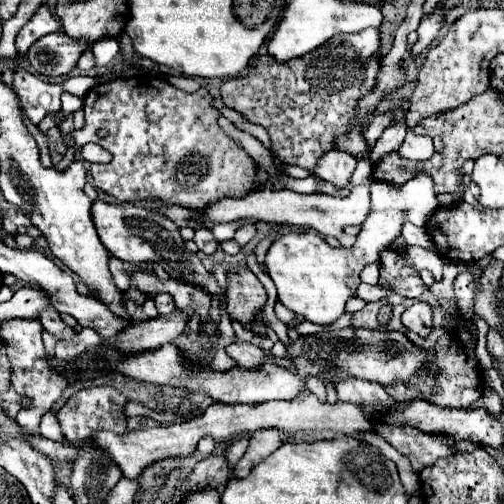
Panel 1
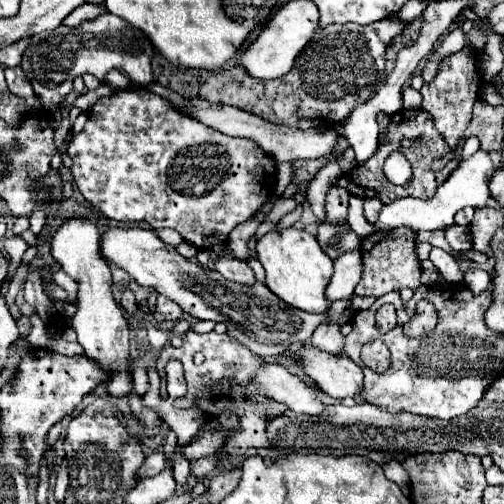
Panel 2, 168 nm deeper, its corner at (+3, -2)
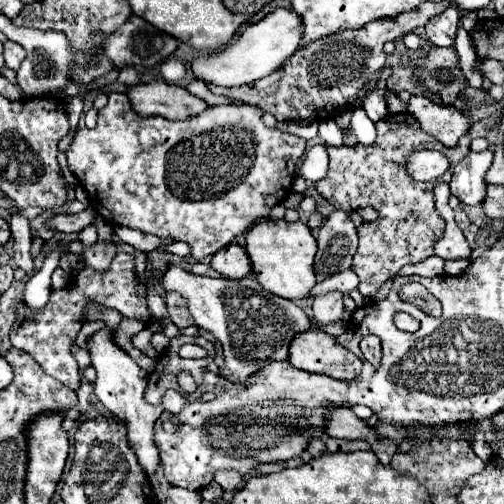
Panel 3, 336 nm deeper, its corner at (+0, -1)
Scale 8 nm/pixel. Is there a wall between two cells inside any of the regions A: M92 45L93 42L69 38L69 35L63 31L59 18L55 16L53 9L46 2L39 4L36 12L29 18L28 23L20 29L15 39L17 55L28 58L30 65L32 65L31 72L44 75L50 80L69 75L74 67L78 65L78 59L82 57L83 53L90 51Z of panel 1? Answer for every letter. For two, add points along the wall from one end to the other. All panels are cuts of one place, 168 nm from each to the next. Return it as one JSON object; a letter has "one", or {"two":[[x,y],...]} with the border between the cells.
{"A":{"two":[[62,30],[48,32],[38,38],[27,49],[26,55]]}}

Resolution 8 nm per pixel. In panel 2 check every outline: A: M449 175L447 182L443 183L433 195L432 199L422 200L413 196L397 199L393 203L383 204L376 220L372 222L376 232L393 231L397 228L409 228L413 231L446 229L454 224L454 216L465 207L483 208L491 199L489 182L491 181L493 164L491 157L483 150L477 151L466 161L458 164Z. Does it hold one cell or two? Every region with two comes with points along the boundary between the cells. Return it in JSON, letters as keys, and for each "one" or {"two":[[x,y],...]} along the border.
{"A":"one"}

